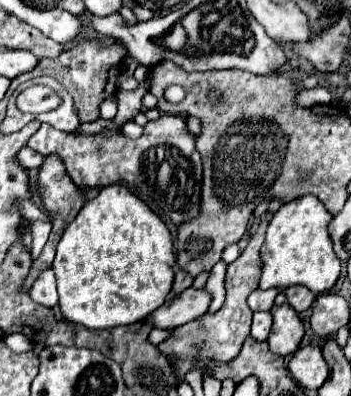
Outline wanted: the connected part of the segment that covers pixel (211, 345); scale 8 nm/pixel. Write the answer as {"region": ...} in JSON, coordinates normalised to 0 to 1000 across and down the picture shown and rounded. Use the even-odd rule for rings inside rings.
{"region":[[[761,535],[749,551],[744,551],[744,566],[732,576],[732,586],[715,596],[704,626],[687,636],[687,646],[652,667],[647,677],[647,702],[641,702],[641,727],[647,727],[647,753],[641,753],[641,768],[635,778],[618,788],[618,793],[584,793],[527,823],[510,823],[493,833],[487,854],[476,854],[470,864],[453,869],[453,884],[476,899],[493,899],[504,904],[504,944],[510,944],[510,960],[521,960],[521,949],[550,929],[550,924],[567,924],[578,929],[578,949],[595,949],[595,914],[601,909],[618,909],[618,914],[652,914],[664,909],[698,854],[709,848],[709,828],[715,828],[715,778],[704,773],[704,747],[738,722],[738,702],[744,702],[744,652],[738,652],[738,626],[755,606],[755,581],[766,571],[766,556],[772,556],[772,535]]]}

